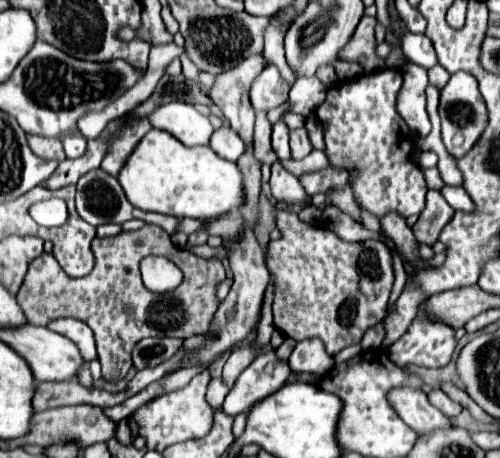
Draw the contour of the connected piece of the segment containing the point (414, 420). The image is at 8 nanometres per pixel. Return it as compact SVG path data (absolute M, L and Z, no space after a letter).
M396 388L390 392L390 404L398 412L398 416L418 434L434 432L438 428L454 428L452 420L438 412L422 390L412 388Z

